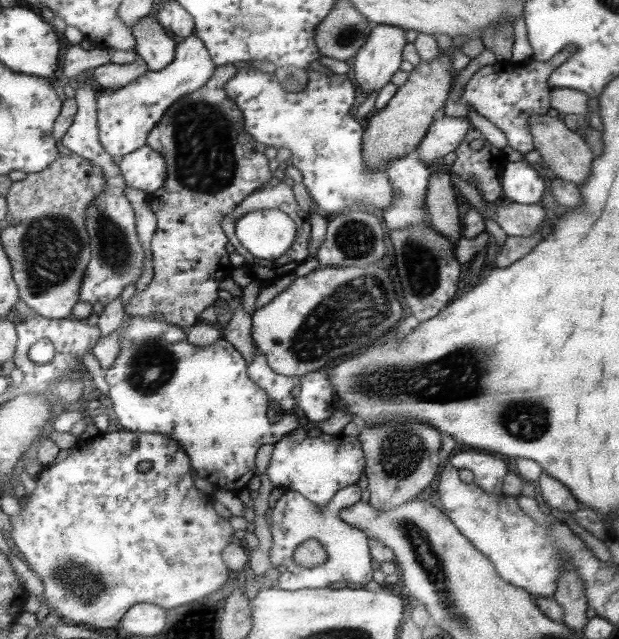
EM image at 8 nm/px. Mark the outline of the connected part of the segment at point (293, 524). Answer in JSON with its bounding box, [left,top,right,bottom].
[269,484,373,591]

